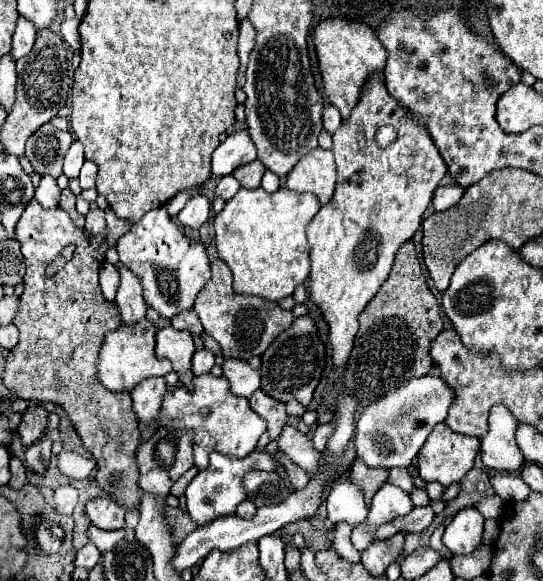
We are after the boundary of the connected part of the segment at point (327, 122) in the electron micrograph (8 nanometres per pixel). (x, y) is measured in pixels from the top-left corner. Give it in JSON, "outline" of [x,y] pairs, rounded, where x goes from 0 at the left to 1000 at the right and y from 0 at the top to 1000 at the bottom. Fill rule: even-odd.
{"outline":[[[599,182],[595,189],[595,217],[606,231],[617,231],[617,224],[628,217],[628,200],[617,182]]]}

